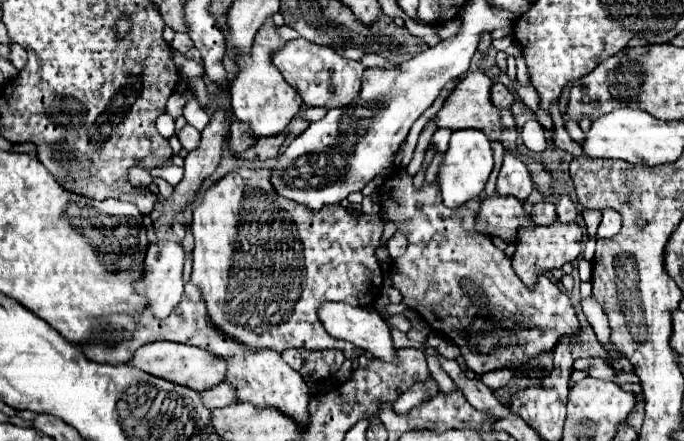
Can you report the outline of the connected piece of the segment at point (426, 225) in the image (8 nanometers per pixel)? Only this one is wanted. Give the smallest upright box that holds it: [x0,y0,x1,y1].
[381,170,581,376]

